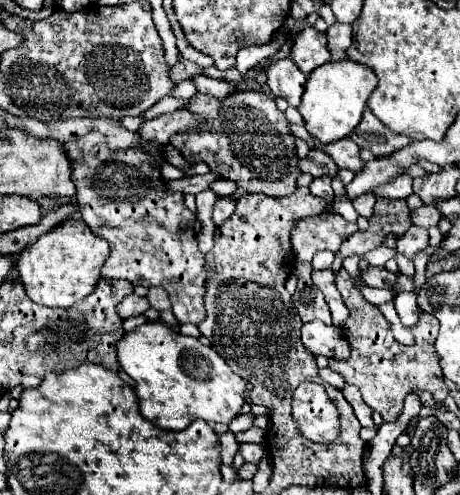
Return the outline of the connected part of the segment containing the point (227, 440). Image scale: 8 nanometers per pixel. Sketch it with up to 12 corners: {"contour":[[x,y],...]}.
{"contour":[[234,432],[218,436],[222,446],[222,462],[232,466],[240,442]]}

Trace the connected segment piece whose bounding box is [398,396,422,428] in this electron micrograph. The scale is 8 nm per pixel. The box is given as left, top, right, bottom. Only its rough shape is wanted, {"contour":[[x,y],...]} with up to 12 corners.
{"contour":[[408,396],[400,414],[400,424],[406,428],[412,416],[422,408],[420,396]]}

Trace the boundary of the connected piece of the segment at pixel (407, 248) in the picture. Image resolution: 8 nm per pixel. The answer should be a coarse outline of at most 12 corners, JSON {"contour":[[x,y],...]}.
{"contour":[[410,226],[398,252],[412,260],[428,248],[428,230]]}

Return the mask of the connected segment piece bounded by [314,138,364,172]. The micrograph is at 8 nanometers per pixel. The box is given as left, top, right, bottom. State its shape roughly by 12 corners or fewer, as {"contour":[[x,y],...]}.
{"contour":[[350,138],[316,148],[330,154],[338,168],[358,172],[364,166],[360,148]]}

